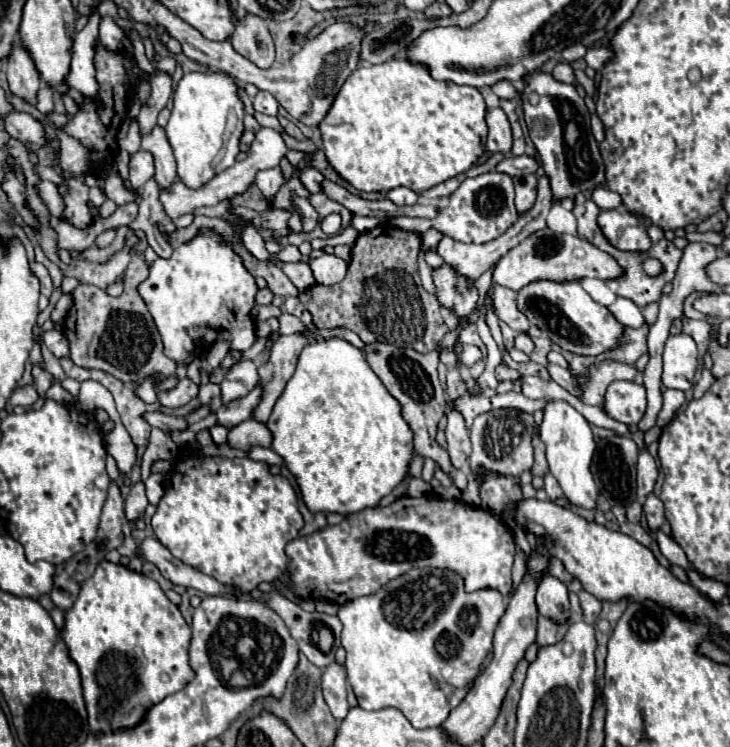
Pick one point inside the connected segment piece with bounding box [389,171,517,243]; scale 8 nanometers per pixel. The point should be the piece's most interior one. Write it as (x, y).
(482, 208)

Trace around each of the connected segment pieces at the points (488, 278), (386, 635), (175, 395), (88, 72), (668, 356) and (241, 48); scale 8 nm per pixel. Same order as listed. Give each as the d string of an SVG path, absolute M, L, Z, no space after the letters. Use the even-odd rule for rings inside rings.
M493 265L491 268L487 269L485 273L477 279L477 289L479 289L479 305L483 303L483 297L485 297L487 291L490 289L491 284L492 284L492 275L493 275L493 270L495 269L495 265Z
M411 569L409 573L405 573L403 577L393 579L391 583L383 585L375 595L369 597L357 597L345 605L339 607L339 621L343 623L343 633L341 633L341 645L347 651L347 661L345 661L345 671L347 671L347 679L355 691L355 697L359 701L359 707L367 709L367 711L375 711L375 709L385 709L385 707L395 707L399 709L409 723L415 729L427 729L427 727L441 727L443 721L449 717L449 713L463 701L463 697L467 695L467 691L471 689L475 677L481 671L481 665L487 657L487 653L491 651L491 641L493 641L493 631L499 623L499 617L505 611L505 603L499 591L473 591L473 593L465 593L463 591L463 579L453 573L453 571L441 571L441 569ZM453 635L459 641L459 649L453 655Z
M187 377L179 381L179 385L171 391L160 391L157 385L158 401L163 407L183 407L199 392L199 387Z
M95 7L89 9L89 21L83 27L83 31L75 33L73 37L73 57L69 73L65 75L65 85L71 89L77 89L85 97L97 95L97 81L95 81L95 67L93 67L93 47L99 37L99 11Z
M669 335L663 351L663 385L667 389L687 391L699 365L699 351L691 335Z
M243 13L235 23L231 43L237 53L247 57L261 69L269 69L275 61L275 45L263 17Z

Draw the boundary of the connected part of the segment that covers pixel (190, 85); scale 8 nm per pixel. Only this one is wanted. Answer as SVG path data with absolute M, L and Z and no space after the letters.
M195 71L181 77L165 133L177 159L177 175L187 187L197 189L235 163L245 115L237 91L239 83L223 71Z

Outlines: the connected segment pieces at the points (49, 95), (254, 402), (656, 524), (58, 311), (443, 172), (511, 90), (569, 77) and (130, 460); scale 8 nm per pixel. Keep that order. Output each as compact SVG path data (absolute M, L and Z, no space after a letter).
M43 85L39 91L37 91L37 109L41 113L49 113L53 109L53 87L49 85Z
M257 383L255 389L245 395L245 397L239 397L237 401L231 401L231 403L225 403L221 409L217 409L217 421L221 425L227 425L227 427L235 427L247 419L253 417L253 411L257 409L257 405L261 403L261 397L263 397L263 385Z
M651 493L651 495L645 499L645 503L643 503L643 513L645 513L647 523L649 523L649 527L651 527L653 531L657 531L657 529L663 525L663 521L665 521L663 501L661 501L655 493Z
M62 294L61 298L55 305L53 312L51 313L50 319L53 322L58 322L61 318L65 318L71 305L73 304L73 298L70 294Z
M399 57L381 65L357 67L337 93L333 107L319 123L319 129L323 151L331 167L357 191L371 193L409 187L421 193L467 171L483 155L483 137L487 137L485 113L487 105L479 89L437 81L425 65L413 65Z
M499 81L497 85L493 85L493 91L495 91L499 97L511 99L511 97L515 97L515 93L517 93L517 87L515 87L511 81Z
M559 63L559 65L553 69L553 77L555 77L557 81L577 85L577 79L575 79L575 73L573 73L573 67L571 67L569 63Z
M115 423L115 431L105 435L105 447L107 453L113 455L113 459L117 461L119 473L129 473L133 463L135 463L135 445L129 437L129 433L125 431L125 427L119 423Z

